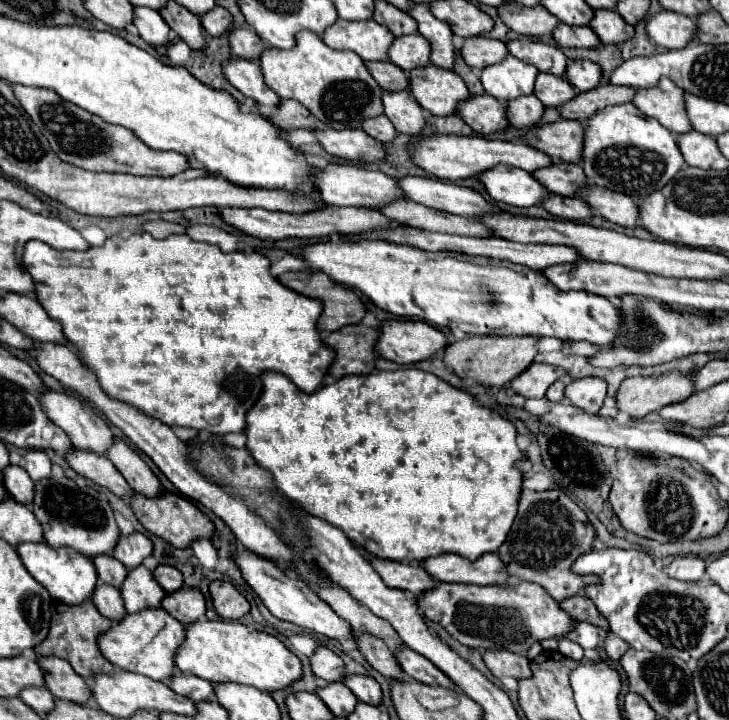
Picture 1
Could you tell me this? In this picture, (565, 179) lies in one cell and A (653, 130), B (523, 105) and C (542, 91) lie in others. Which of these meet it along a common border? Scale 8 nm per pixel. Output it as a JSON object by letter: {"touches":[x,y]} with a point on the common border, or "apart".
{"A":{"touches":[583,172]},"B":"apart","C":"apart"}

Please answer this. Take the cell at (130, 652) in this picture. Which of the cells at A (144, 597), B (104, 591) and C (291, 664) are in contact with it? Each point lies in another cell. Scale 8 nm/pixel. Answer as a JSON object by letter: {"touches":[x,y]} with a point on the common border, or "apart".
{"A":{"touches":[143,610]},"B":{"touches":[119,619]},"C":{"touches":[177,648]}}

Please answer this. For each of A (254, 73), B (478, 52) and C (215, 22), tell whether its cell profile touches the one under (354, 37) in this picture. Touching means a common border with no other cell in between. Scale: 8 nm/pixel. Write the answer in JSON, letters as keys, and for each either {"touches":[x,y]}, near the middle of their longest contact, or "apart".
{"A":"apart","B":"apart","C":"apart"}

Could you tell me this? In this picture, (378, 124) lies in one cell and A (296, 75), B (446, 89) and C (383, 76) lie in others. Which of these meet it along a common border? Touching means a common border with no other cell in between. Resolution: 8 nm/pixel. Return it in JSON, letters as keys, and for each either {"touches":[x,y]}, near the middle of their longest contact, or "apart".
{"A":{"touches":[369,118]},"B":"apart","C":"apart"}

